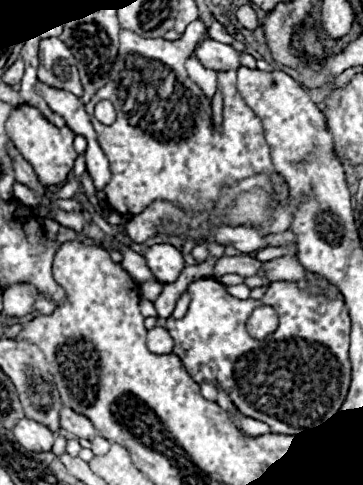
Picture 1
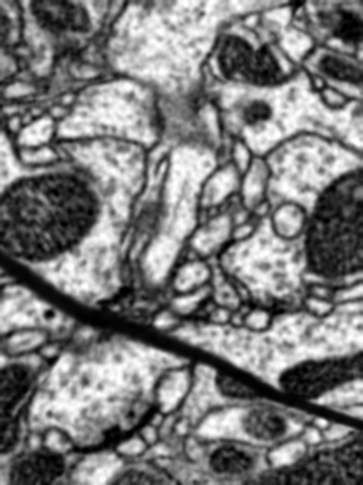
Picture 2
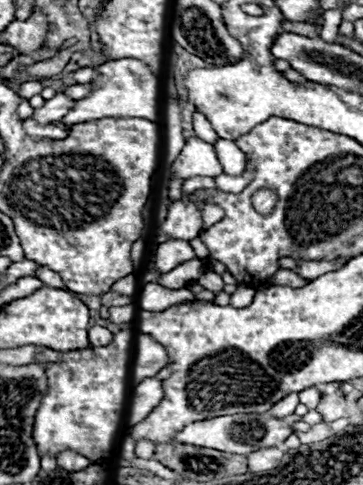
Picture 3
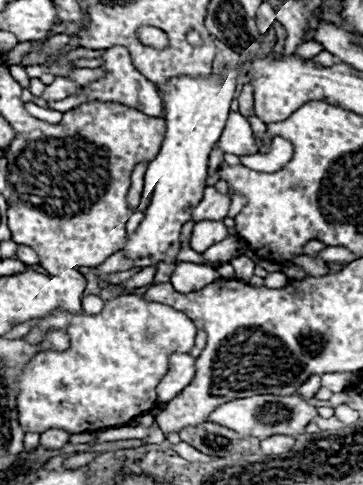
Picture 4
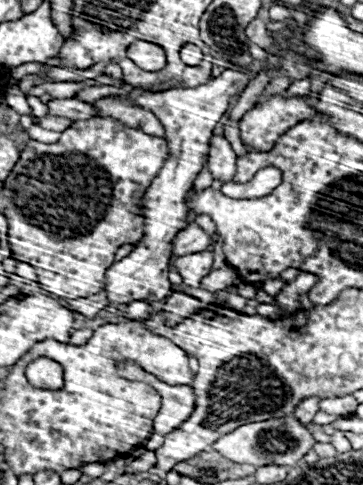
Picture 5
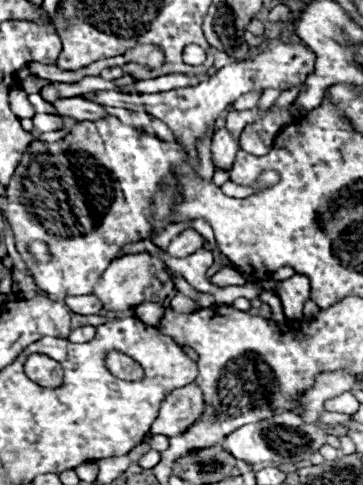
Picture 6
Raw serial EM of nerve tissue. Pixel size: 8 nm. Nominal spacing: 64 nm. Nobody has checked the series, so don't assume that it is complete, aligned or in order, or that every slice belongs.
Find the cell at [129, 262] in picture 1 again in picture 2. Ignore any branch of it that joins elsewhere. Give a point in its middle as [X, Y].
[186, 305]

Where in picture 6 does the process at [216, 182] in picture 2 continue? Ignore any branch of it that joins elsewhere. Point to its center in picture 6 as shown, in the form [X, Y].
[224, 149]

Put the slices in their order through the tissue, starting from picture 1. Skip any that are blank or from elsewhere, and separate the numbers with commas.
1, 2, 3, 4, 5, 6

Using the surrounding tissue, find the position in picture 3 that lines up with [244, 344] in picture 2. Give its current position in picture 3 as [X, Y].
[226, 324]

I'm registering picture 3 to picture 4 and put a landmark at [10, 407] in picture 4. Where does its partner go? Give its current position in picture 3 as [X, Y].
[23, 440]

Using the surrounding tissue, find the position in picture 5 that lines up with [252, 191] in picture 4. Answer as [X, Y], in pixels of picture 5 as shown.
[238, 220]

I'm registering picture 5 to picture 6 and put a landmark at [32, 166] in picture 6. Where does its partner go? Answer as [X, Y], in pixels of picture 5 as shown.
[32, 166]

